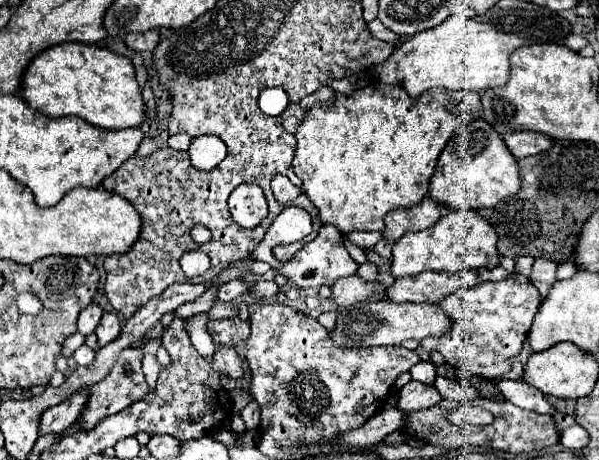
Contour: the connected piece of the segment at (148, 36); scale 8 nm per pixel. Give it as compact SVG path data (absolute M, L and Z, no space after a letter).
M156 29L146 31L146 33L128 33L128 35L124 37L124 41L126 41L126 45L128 45L130 49L134 49L134 51L140 51L140 53L144 53L144 51L154 51L154 47L160 43L160 33L158 33Z

